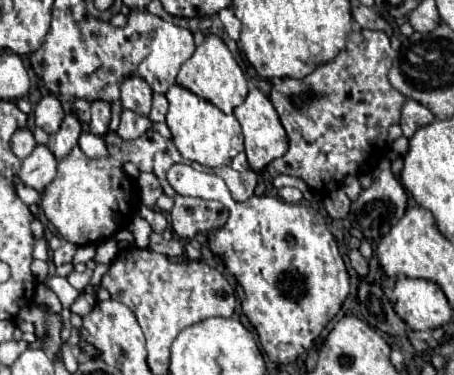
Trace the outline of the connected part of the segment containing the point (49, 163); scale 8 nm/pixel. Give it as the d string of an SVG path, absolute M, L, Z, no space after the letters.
M38 145L30 157L22 161L22 169L18 173L18 179L22 185L32 187L36 191L44 191L44 187L54 179L58 161L54 159L52 151L44 145Z

